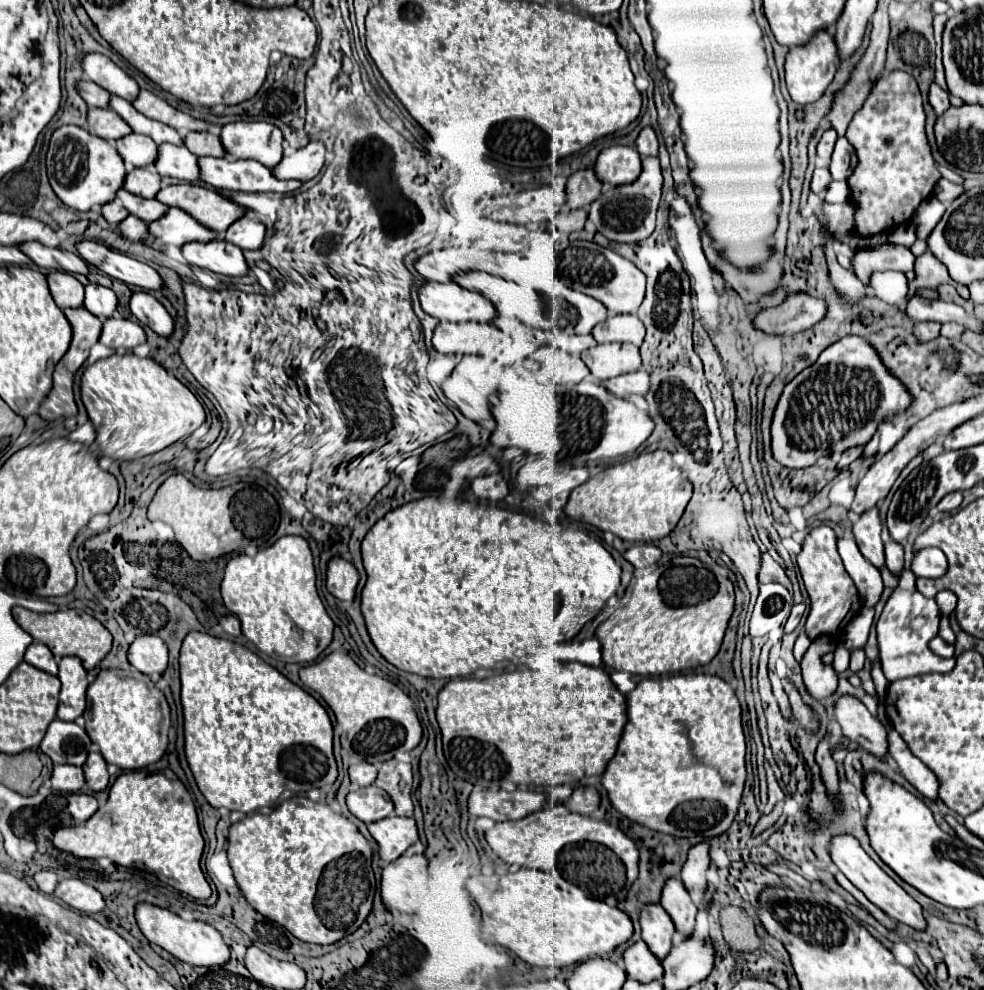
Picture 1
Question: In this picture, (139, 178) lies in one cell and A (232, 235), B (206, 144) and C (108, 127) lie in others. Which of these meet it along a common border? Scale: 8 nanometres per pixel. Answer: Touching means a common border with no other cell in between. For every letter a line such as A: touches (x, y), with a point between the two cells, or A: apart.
A: apart
B: apart
C: apart

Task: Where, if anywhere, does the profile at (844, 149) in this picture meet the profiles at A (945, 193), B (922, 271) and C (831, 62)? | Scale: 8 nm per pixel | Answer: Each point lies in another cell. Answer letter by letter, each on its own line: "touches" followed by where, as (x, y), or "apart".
A: apart
B: apart
C: apart

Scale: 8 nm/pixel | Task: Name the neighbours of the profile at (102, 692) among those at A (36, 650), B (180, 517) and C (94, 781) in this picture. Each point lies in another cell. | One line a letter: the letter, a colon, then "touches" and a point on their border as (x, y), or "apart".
A: apart
B: apart
C: touches (103, 757)

